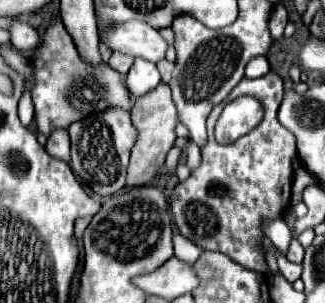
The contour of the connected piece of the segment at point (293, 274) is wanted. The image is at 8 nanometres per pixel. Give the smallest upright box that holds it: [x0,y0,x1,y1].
[277,255,301,283]

